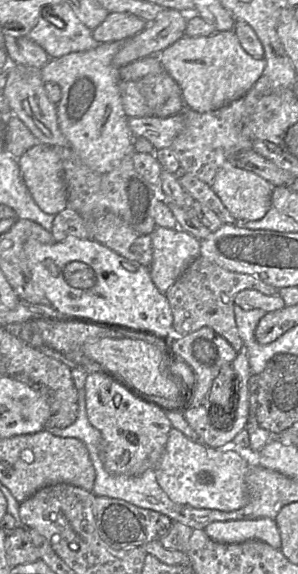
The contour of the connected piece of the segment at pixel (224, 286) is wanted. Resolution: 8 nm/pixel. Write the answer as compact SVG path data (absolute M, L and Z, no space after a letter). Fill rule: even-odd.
M199 257L165 293L173 315L173 337L183 337L207 326L225 338L237 353L240 352L244 345L234 316L234 298L245 289L257 290L269 296L279 294L278 288L255 276L226 270L204 257Z

